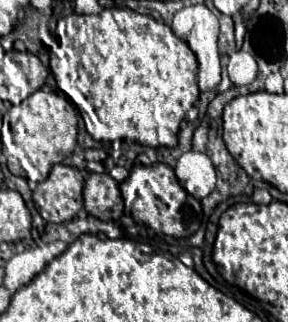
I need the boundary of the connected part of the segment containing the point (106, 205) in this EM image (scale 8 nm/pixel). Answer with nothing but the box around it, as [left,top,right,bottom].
[83,173,124,221]

